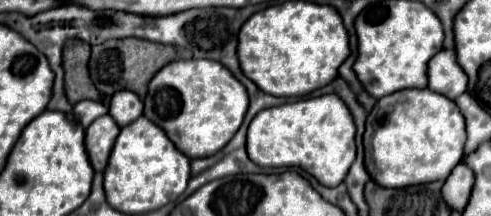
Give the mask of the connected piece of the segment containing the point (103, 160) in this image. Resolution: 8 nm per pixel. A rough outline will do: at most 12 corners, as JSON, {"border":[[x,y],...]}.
{"border":[[106,114],[84,134],[90,164],[102,172],[108,164],[118,124]]}

